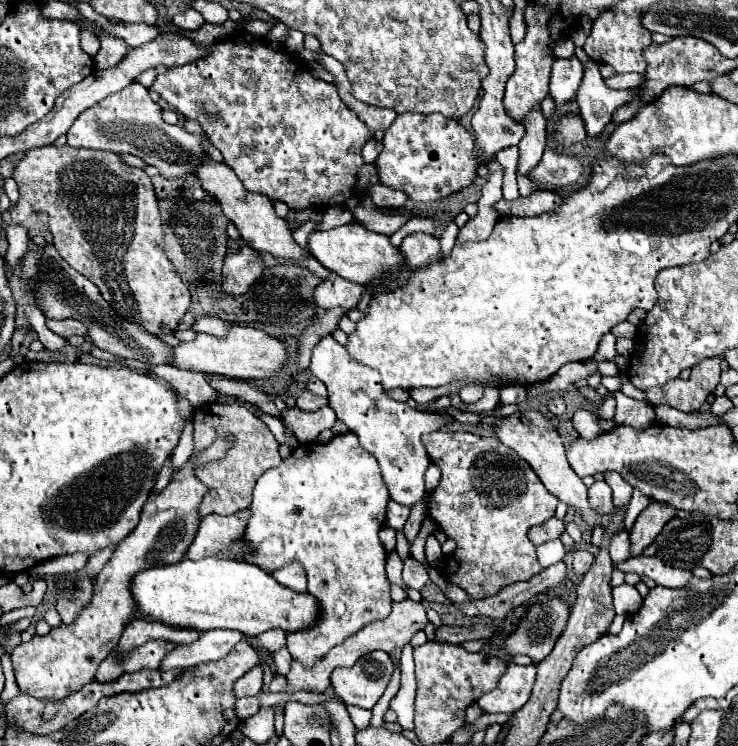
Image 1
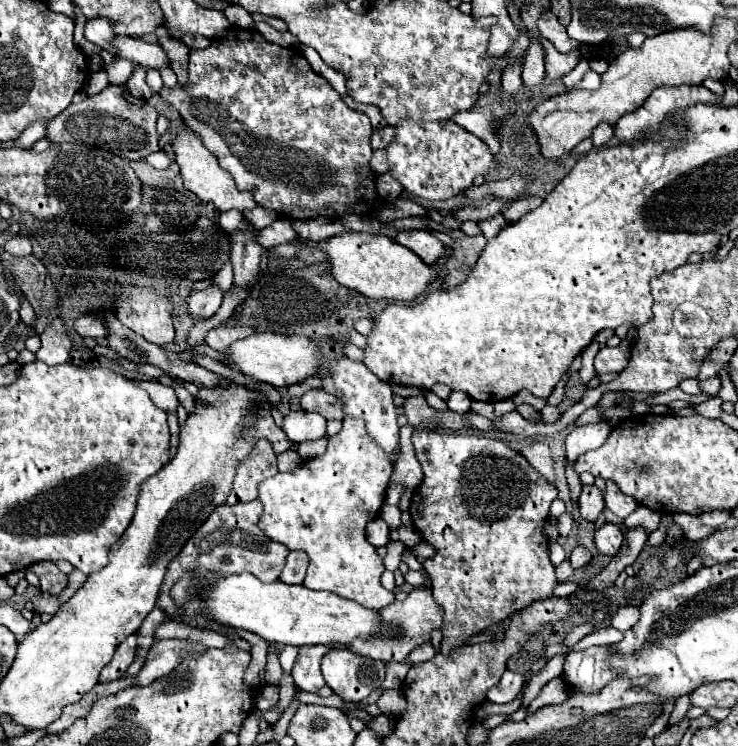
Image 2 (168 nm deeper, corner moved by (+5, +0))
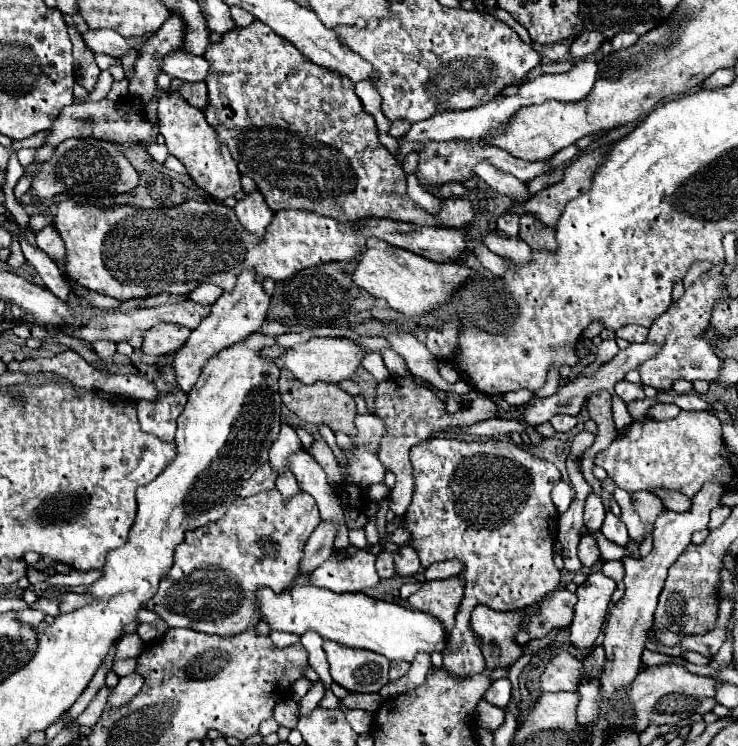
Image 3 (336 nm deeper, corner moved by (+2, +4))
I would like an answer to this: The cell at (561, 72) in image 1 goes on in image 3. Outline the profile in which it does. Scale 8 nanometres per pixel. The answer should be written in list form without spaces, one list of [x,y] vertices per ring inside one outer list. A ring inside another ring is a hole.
[[[584,31],[582,35],[578,35],[578,37],[572,41],[572,45],[570,45],[570,55],[572,55],[574,59],[584,59],[584,57],[588,57],[588,55],[594,55],[594,53],[600,49],[602,41],[604,41],[604,37],[598,35],[598,31]]]

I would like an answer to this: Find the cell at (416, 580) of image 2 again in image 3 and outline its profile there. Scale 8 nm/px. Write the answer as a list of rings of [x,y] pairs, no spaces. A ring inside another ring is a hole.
[[[440,561],[440,563],[432,563],[430,567],[426,567],[424,569],[424,577],[426,577],[426,581],[444,579],[444,577],[458,575],[460,569],[462,569],[460,561]]]

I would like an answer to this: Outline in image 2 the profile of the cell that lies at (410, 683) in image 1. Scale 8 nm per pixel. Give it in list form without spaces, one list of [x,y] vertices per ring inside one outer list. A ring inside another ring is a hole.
[[[389,689],[379,697],[377,707],[381,709],[381,713],[385,713],[389,717],[399,717],[401,711],[407,707],[407,701],[399,689]]]

